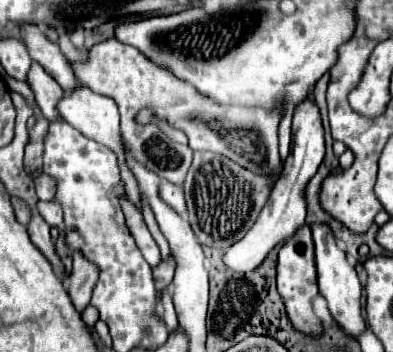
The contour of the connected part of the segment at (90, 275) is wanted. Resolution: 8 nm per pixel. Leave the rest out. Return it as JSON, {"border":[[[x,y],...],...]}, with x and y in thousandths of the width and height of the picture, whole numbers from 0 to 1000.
{"border":[[[206,724],[186,730],[186,770],[176,781],[176,844],[191,878],[206,889],[226,866],[232,821],[247,793],[247,759],[226,753]]]}

